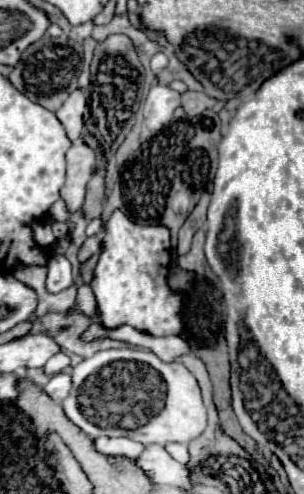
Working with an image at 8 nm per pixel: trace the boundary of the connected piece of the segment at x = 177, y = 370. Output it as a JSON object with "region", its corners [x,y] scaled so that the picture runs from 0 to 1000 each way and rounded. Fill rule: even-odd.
{"region":[[[434,702],[355,706],[257,735],[237,747],[237,791],[204,812],[204,824],[211,824],[217,844],[296,885],[329,885],[329,881],[428,885],[474,901],[493,901],[493,897],[539,901],[553,893],[625,897],[678,868],[678,824],[664,816],[664,800],[658,800],[638,759],[599,735],[586,731],[546,735],[487,706],[434,706]],[[375,727],[454,727],[461,739],[447,739],[447,755],[401,751],[401,739],[382,735]]]}

